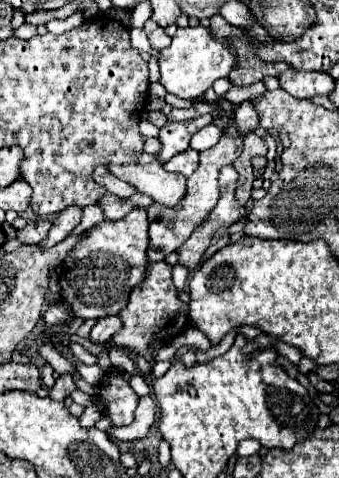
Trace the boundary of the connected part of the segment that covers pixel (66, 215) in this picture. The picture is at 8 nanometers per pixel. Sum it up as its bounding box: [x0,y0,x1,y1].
[41,206,83,246]

